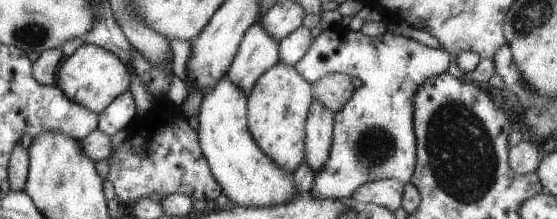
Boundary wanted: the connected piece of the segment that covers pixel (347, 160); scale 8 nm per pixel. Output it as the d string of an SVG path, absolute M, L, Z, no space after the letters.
M337 25L328 28L328 30L322 31L321 34L313 40L310 49L306 52L306 55L293 68L310 84L315 84L326 74L343 73L350 78L356 77L360 79L362 81L362 86L360 86L358 90L355 90L350 101L342 108L342 110L335 114L335 124L333 125L333 144L331 147L330 157L326 160L326 165L322 168L322 171L316 173L311 194L319 199L341 199L344 197L350 197L356 188L359 188L363 183L367 183L373 179L393 179L404 184L408 183L414 175L415 165L417 162L417 143L414 127L415 107L413 102L415 100L416 92L426 83L426 80L446 73L453 58L454 56L450 55L445 49L438 48L438 50L435 50L434 48L428 48L428 46L424 46L424 44L420 44L420 42L416 42L416 40L407 39L402 36L395 36L388 32L382 36L368 37L362 34L361 31L353 32L344 26L341 27Z

